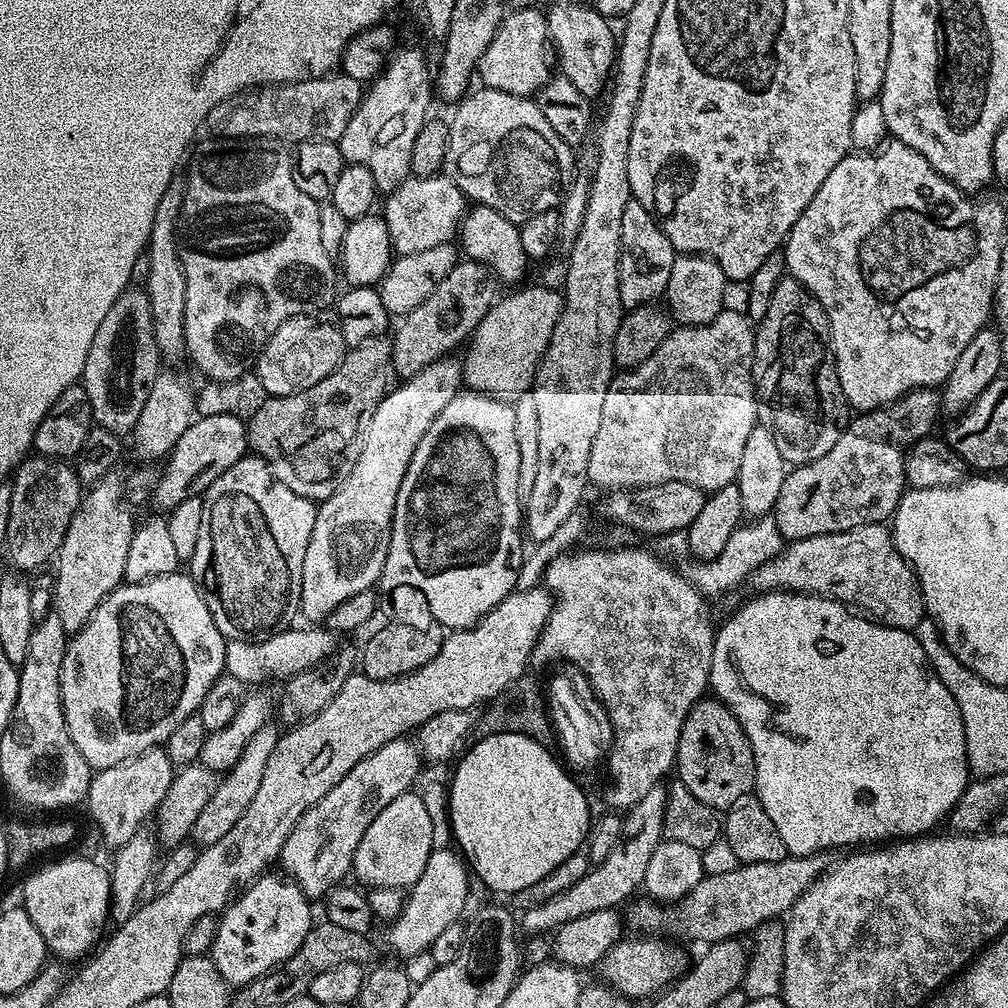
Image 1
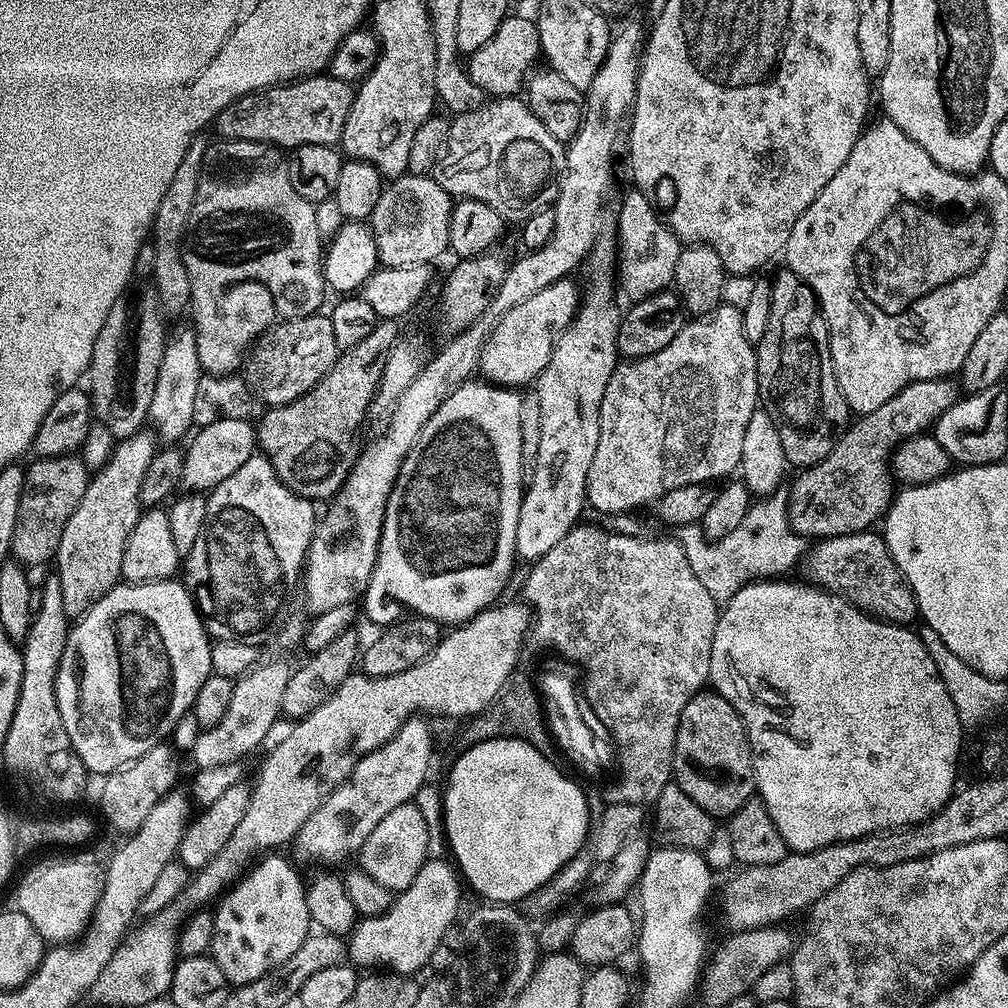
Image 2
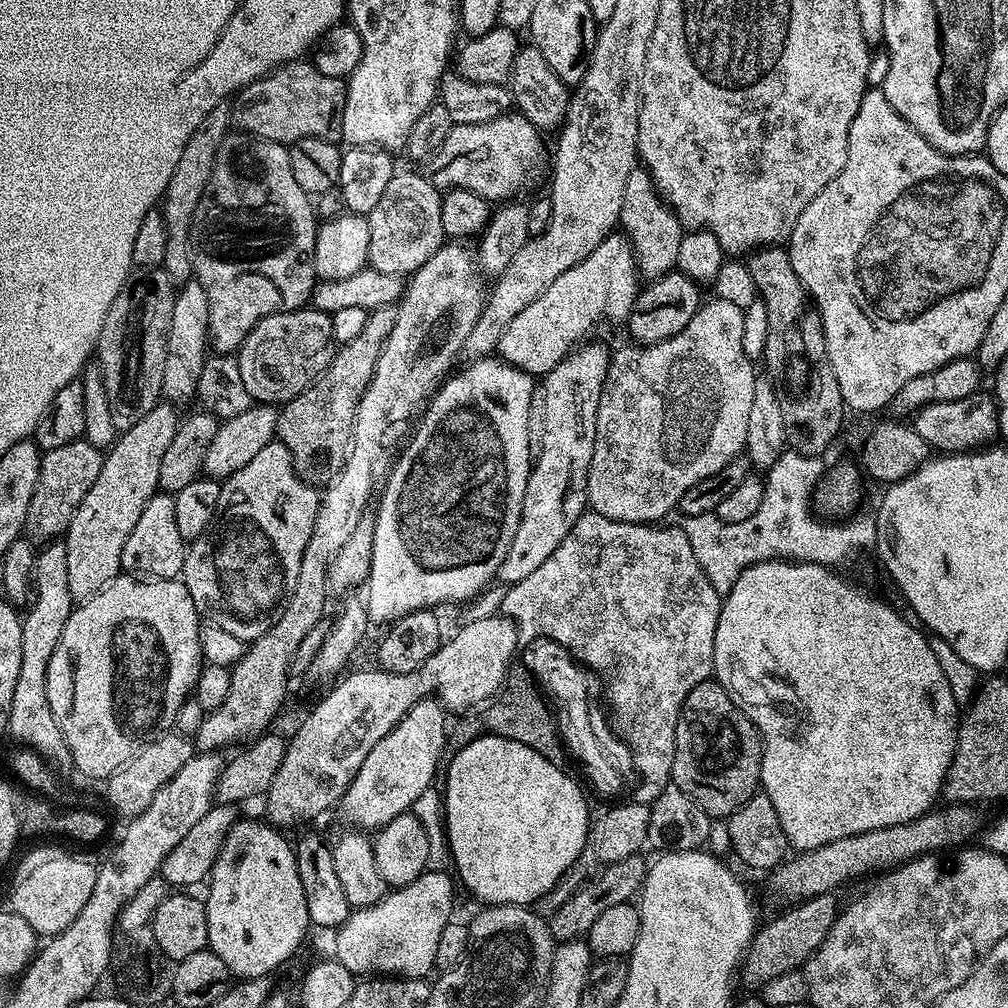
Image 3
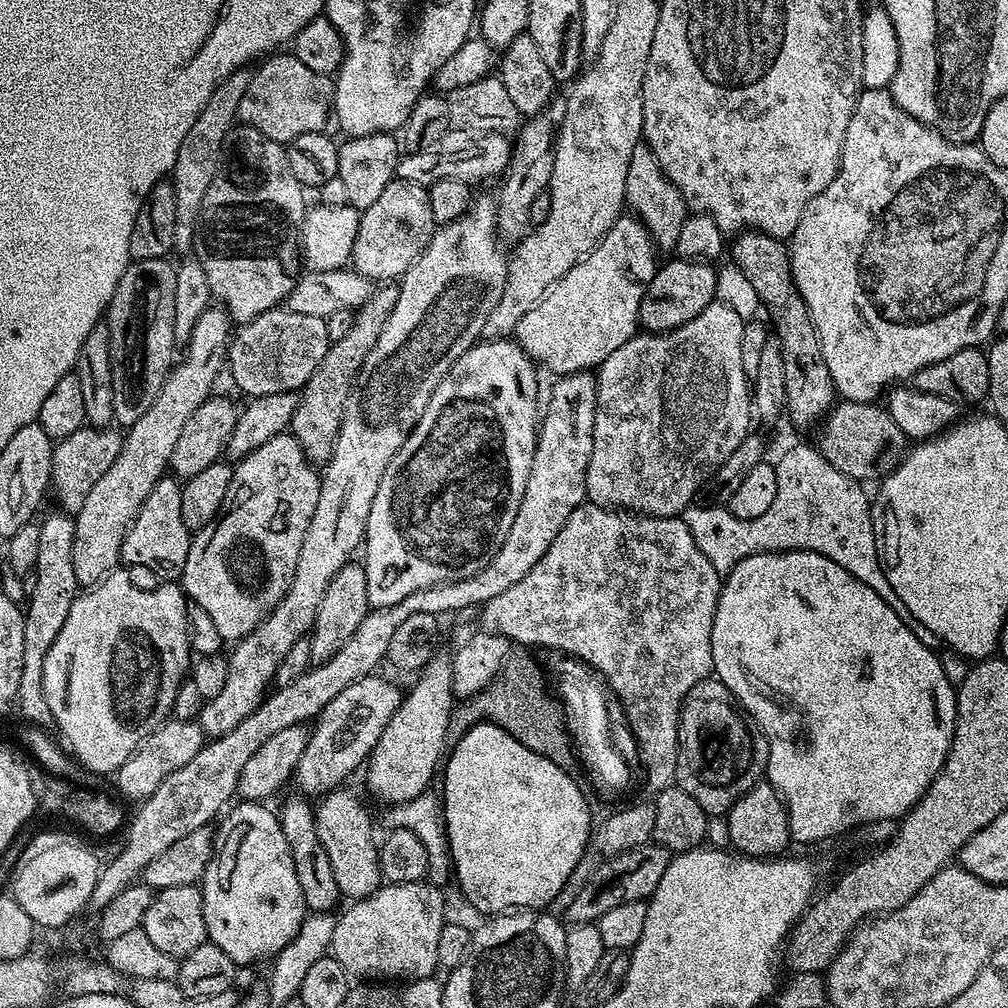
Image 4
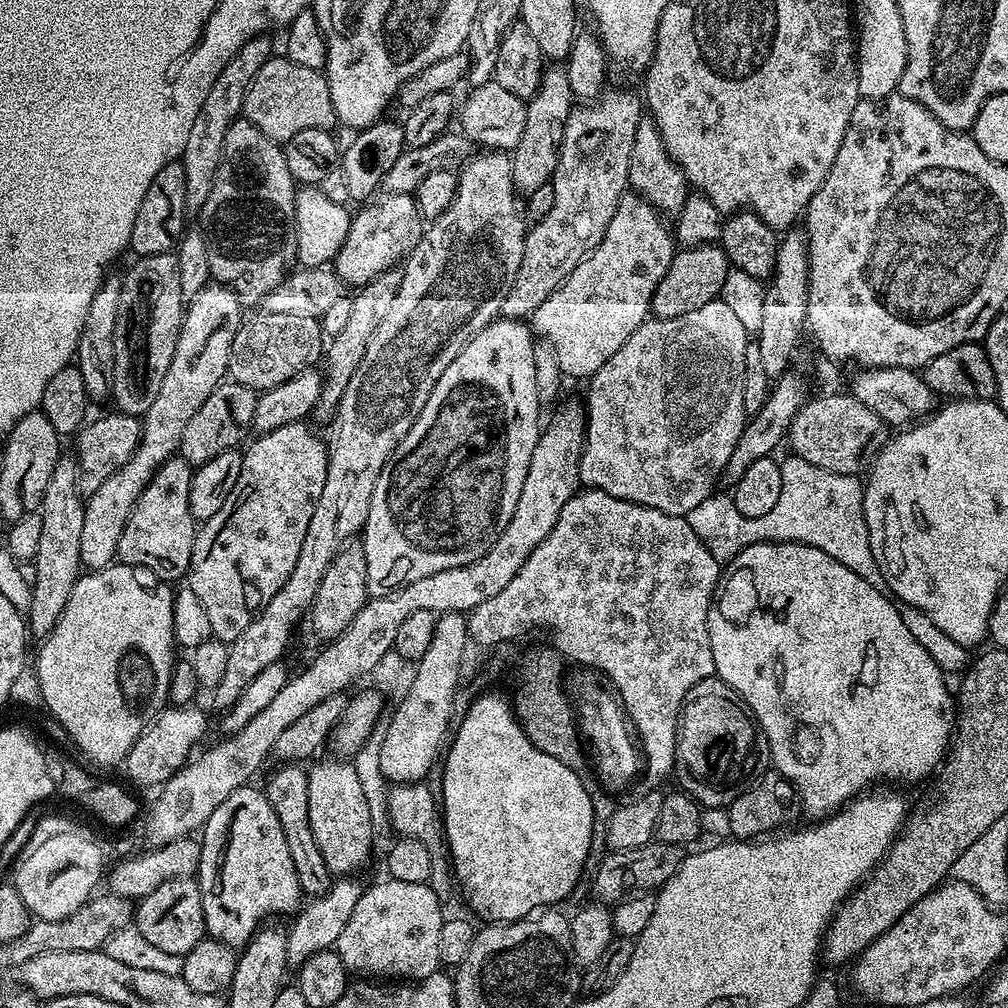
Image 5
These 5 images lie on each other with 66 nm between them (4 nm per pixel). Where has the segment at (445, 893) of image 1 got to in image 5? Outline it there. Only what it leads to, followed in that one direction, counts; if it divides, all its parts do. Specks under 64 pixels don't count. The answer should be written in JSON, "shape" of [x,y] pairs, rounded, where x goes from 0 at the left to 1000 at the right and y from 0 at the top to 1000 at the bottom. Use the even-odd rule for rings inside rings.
{"shape":[[[388,871],[366,879],[356,889],[353,900],[343,919],[339,921],[331,938],[342,961],[350,967],[359,966],[361,970],[384,970],[387,972],[410,972],[416,974],[429,968],[438,957],[435,950],[436,924],[439,913],[434,888],[426,877],[395,875]]]}

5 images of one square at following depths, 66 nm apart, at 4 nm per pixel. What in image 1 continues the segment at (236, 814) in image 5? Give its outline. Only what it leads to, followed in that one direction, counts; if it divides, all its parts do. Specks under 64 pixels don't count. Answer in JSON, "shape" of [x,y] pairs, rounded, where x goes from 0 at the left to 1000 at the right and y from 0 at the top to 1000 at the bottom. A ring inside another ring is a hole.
{"shape":[[[259,867],[217,906],[208,945],[227,978],[241,978],[282,956],[312,919],[307,890],[285,868]]]}

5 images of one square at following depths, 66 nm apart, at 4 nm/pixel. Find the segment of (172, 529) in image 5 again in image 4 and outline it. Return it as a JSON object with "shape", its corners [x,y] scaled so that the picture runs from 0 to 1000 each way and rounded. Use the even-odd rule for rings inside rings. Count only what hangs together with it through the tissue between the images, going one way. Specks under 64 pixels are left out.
{"shape":[[[164,470],[149,486],[149,494],[141,498],[141,506],[137,506],[137,514],[128,524],[121,538],[120,557],[124,561],[135,563],[148,563],[156,567],[159,573],[182,572],[185,554],[188,550],[191,529],[181,518],[181,480],[174,471]]]}

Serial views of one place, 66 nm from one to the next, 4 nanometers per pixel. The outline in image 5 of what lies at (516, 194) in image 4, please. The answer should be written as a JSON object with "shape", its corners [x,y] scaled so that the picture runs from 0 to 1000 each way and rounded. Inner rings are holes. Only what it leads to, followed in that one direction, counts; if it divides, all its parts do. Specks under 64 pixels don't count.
{"shape":[[[560,65],[541,66],[536,74],[536,84],[527,99],[523,100],[522,125],[512,147],[507,148],[508,176],[513,190],[523,192],[534,185],[545,182],[554,165],[558,137],[562,129],[562,117],[565,117],[569,96],[565,89],[563,68]]]}

